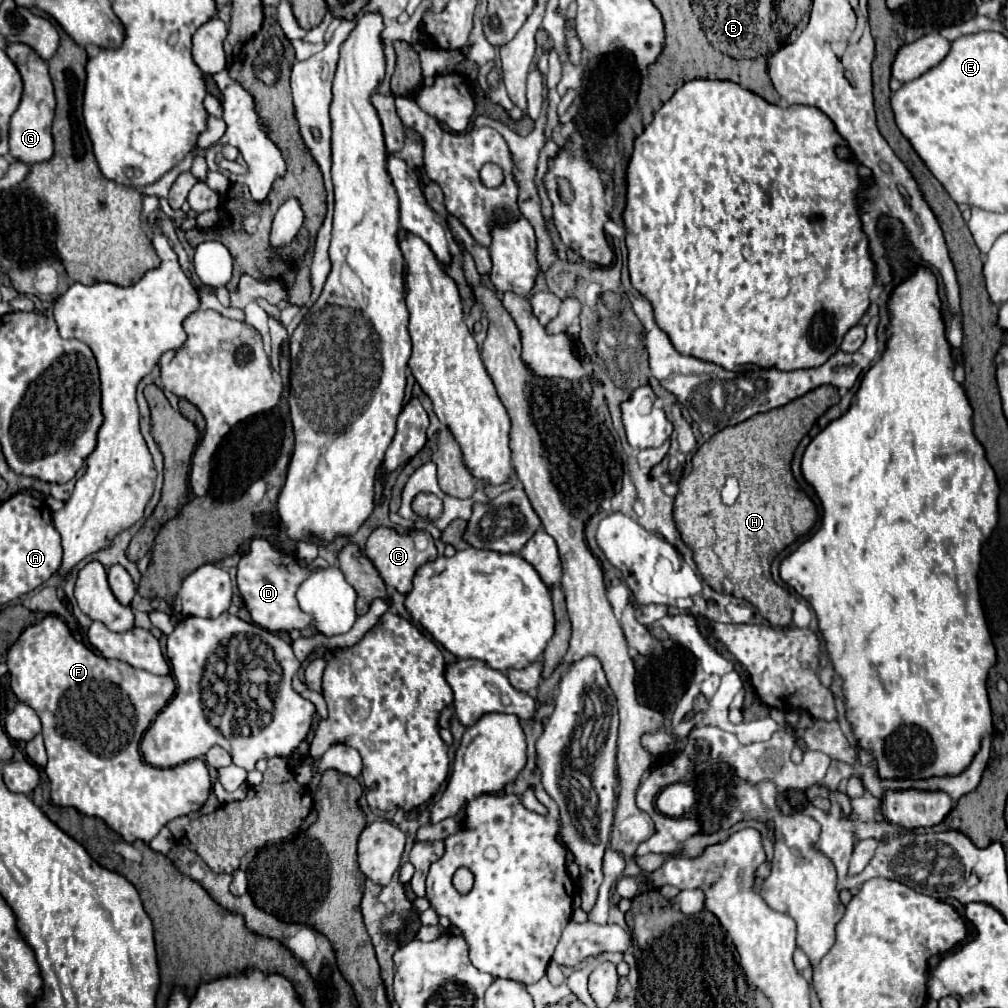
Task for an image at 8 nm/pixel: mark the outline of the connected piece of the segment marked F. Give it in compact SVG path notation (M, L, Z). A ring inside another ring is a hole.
M47 616L41 624L27 628L19 636L7 654L7 666L15 696L19 702L31 706L43 724L43 738L49 756L45 772L51 782L51 800L57 806L73 806L85 816L97 816L105 820L105 824L123 836L125 842L143 840L149 844L169 820L199 810L207 802L211 792L211 778L207 764L201 758L193 758L173 768L155 768L147 764L139 752L139 742L145 730L175 692L173 676L155 676L121 660L103 658L85 644L77 642L67 624L57 616ZM119 692L131 702L131 706L115 706L115 702L119 704L115 698L121 696ZM59 726L73 726L75 730L63 734Z

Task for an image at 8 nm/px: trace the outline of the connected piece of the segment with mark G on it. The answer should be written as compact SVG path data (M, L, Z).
M9 44L7 56L17 66L21 78L23 78L23 98L15 114L11 116L9 126L9 154L23 162L23 164L37 164L45 162L53 156L53 138L51 138L51 122L55 114L55 94L53 84L47 72L47 62L41 60L29 46L25 44Z

